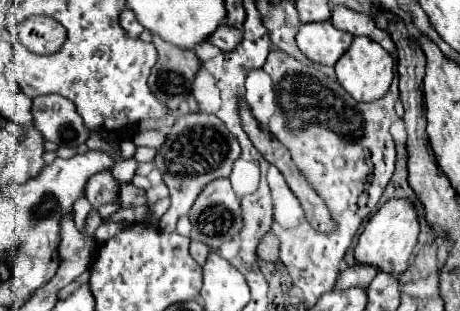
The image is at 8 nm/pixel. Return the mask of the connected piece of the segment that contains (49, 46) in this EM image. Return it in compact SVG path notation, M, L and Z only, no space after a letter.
M30 16L21 23L18 37L28 50L36 54L50 54L62 46L66 30L60 22L54 22L54 18Z

